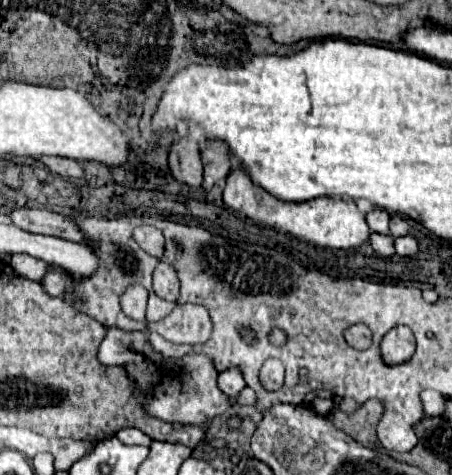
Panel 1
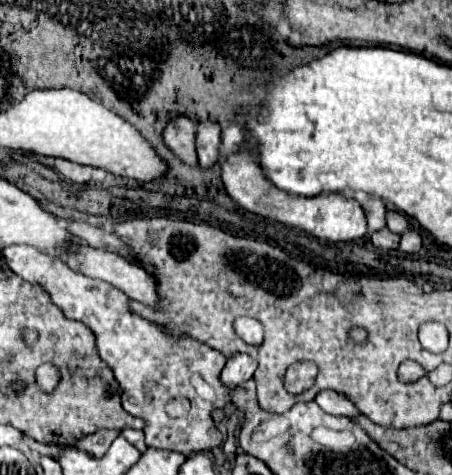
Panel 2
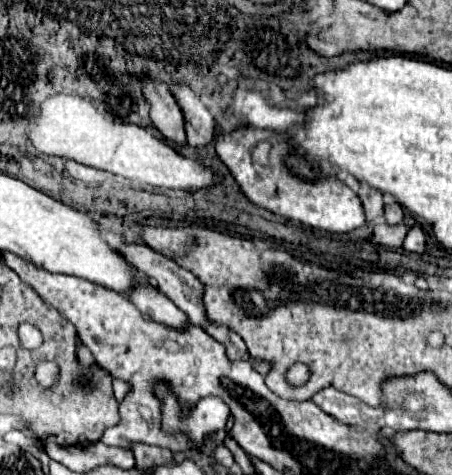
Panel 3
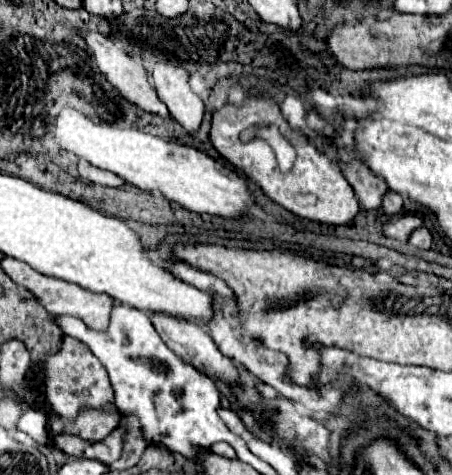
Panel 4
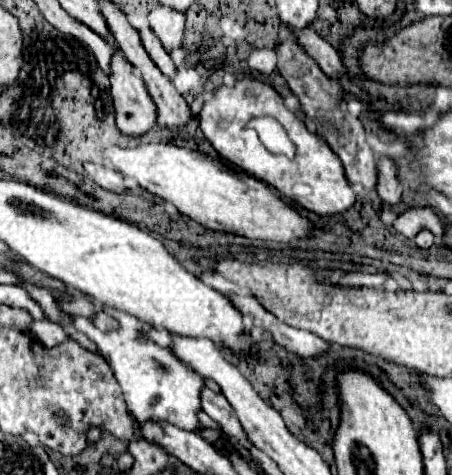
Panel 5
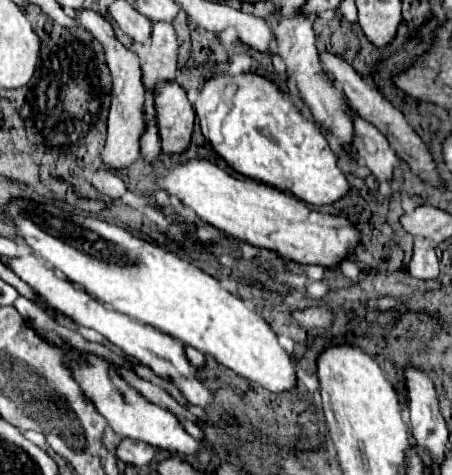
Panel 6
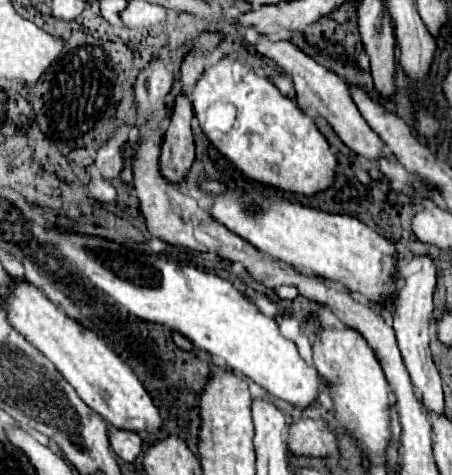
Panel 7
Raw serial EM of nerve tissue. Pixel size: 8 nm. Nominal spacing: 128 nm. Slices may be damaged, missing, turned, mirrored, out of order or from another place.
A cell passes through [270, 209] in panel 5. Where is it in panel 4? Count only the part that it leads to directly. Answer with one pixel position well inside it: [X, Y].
[184, 174]

